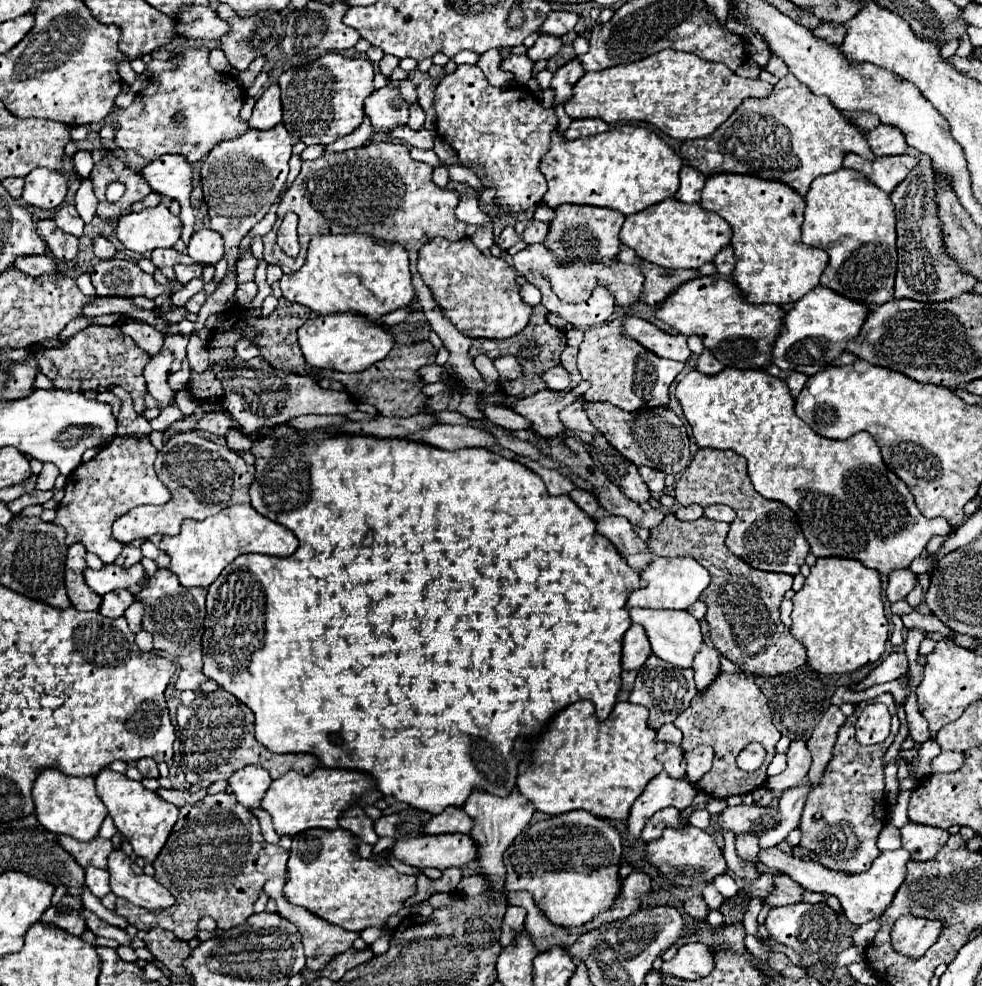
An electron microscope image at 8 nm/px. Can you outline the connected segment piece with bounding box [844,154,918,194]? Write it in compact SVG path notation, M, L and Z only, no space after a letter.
M850 154L844 158L844 168L852 168L858 170L862 174L866 174L866 178L878 186L880 190L884 190L886 194L892 194L894 188L910 174L912 168L918 166L918 158L916 156L884 156L884 158L876 158L874 162L864 160L856 154Z

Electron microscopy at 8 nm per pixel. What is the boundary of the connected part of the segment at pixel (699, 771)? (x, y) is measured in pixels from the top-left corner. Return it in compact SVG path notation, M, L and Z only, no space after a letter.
M698 746L698 748L690 750L690 752L686 752L684 758L686 758L686 764L688 764L686 778L690 780L690 784L692 784L694 788L698 788L696 782L712 768L714 750L712 750L710 746Z

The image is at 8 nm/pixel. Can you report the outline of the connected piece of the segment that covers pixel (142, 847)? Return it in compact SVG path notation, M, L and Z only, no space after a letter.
M104 768L98 776L96 776L96 792L100 796L100 800L104 802L104 806L108 808L108 814L114 820L114 826L118 828L118 832L128 838L128 842L132 844L136 856L144 858L146 864L152 864L158 856L158 852L164 848L172 826L176 824L178 818L178 808L166 800L162 800L156 792L146 790L140 782L134 782L130 778L126 778L124 774L116 774L108 768Z

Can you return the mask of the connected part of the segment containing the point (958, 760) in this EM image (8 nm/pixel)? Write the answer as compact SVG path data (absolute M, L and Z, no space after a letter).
M944 751L940 752L938 758L932 760L932 772L956 772L962 768L966 756L958 751Z

